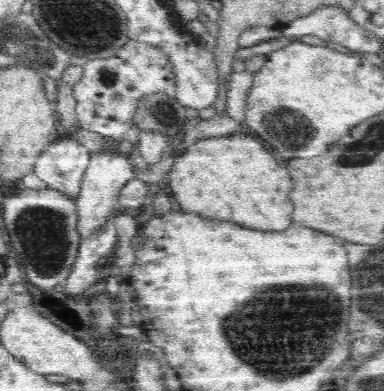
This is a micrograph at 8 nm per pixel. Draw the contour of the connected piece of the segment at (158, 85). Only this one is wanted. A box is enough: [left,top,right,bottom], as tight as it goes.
[73,40,175,143]

